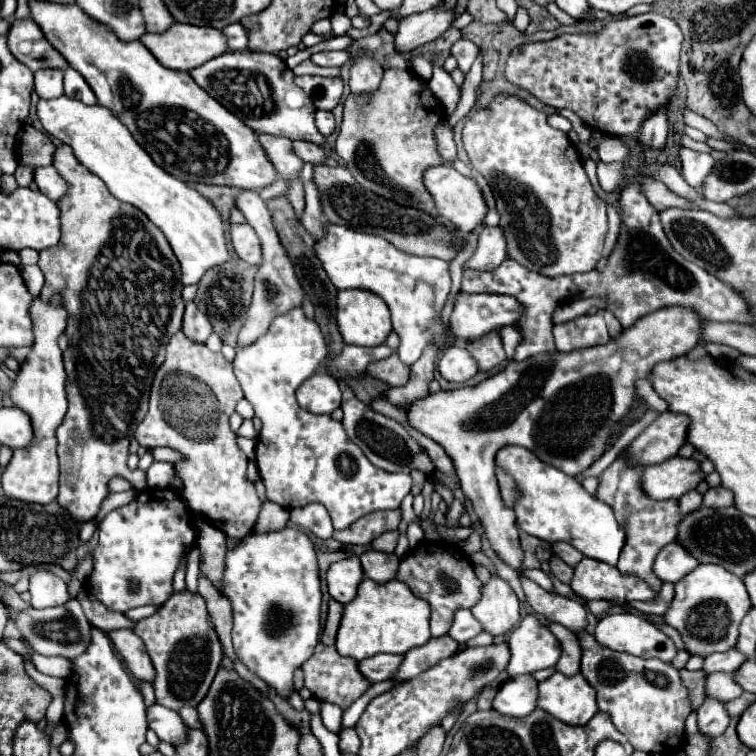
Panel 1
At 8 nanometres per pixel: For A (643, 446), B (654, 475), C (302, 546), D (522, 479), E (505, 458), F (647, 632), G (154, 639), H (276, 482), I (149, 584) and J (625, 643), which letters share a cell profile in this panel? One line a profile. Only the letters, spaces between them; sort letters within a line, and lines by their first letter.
A
B
C
D E
F J
G
H
I

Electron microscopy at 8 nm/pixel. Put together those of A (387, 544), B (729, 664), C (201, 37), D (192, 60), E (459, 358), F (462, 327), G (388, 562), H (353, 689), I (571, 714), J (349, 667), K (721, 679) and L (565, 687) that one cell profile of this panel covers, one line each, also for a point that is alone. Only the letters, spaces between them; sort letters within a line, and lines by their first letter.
A
B
C D
E
F
G
H J
I L
K

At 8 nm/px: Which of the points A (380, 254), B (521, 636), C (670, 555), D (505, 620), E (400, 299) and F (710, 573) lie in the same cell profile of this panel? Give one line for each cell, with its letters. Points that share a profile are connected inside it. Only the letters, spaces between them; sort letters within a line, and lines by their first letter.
A E
B
C
D
F

